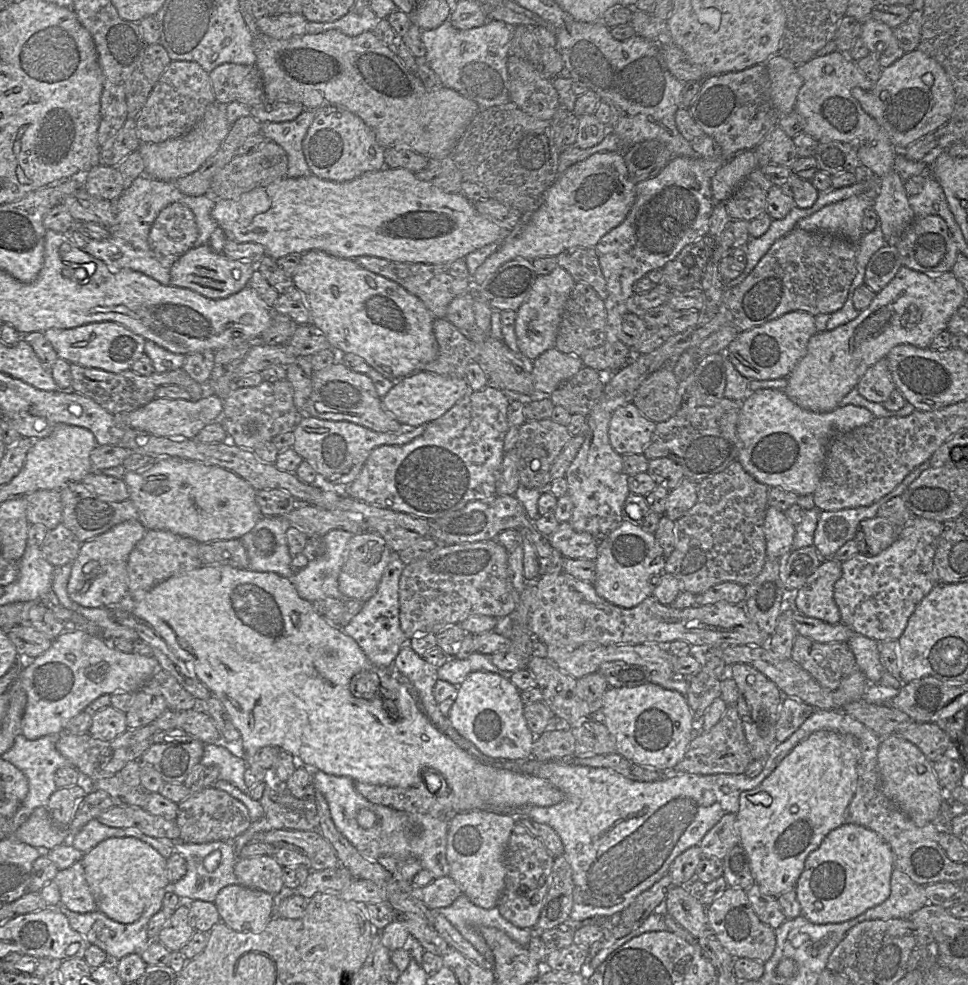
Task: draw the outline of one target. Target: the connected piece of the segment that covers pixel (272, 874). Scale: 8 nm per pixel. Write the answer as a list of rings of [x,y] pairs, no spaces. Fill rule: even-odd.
[[[273,856],[238,858],[234,873],[240,885],[271,895],[276,895],[284,887],[283,867]]]

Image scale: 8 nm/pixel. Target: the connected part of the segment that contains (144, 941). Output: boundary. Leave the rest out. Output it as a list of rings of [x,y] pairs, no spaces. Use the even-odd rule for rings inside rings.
[[[168,888],[159,889],[149,901],[149,905],[143,911],[141,917],[131,923],[122,924],[108,918],[104,913],[100,911],[94,911],[90,913],[77,913],[67,909],[64,906],[59,906],[59,911],[63,913],[69,920],[69,924],[78,933],[80,933],[91,945],[96,945],[103,949],[109,957],[109,965],[115,964],[116,961],[120,960],[129,954],[142,953],[148,948],[151,940],[148,936],[147,929],[148,923],[151,917],[159,912],[163,907],[163,898]]]

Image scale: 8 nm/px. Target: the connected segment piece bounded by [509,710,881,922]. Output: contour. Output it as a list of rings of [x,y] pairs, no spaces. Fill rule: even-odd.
[[[814,710],[803,724],[784,742],[774,744],[764,760],[764,768],[754,778],[744,774],[697,775],[691,773],[666,774],[664,778],[653,782],[634,781],[609,768],[594,768],[577,765],[570,759],[547,761],[536,768],[532,775],[548,780],[563,793],[559,803],[540,807],[526,805],[511,811],[515,817],[530,819],[552,827],[560,837],[564,847],[564,857],[571,866],[573,906],[570,920],[581,922],[593,917],[606,917],[621,913],[644,892],[668,873],[674,859],[690,847],[698,846],[705,834],[716,825],[725,814],[737,814],[739,795],[761,784],[778,764],[801,741],[812,733],[830,730],[854,736],[860,749],[860,766],[865,769],[877,769],[877,753],[881,738],[850,715],[836,710]]]

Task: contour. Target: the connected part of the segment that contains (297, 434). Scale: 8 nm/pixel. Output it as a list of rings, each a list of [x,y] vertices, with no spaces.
[[[304,415],[292,431],[294,440],[291,448],[304,461],[311,464],[323,484],[332,486],[333,488],[344,488],[357,478],[372,450],[384,445],[398,446],[407,444],[420,436],[424,432],[425,427],[426,425],[421,425],[415,428],[404,428],[399,432],[383,433],[372,431],[348,421],[322,420],[310,415]]]

